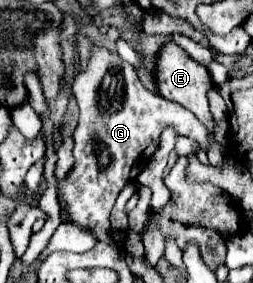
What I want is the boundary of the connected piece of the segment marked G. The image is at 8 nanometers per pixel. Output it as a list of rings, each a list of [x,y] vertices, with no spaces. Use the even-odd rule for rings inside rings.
[[[92,47],[88,67],[74,79],[72,91],[80,109],[78,127],[74,131],[76,165],[68,175],[68,181],[60,183],[68,215],[72,223],[92,229],[98,241],[115,244],[125,241],[128,255],[142,257],[144,245],[138,233],[130,229],[116,231],[110,227],[108,217],[118,193],[148,165],[150,157],[158,149],[164,127],[174,125],[178,135],[196,139],[202,149],[208,149],[210,145],[210,131],[182,105],[174,105],[174,101],[148,91],[138,79],[136,69],[122,61],[120,55],[110,53],[104,47]]]

